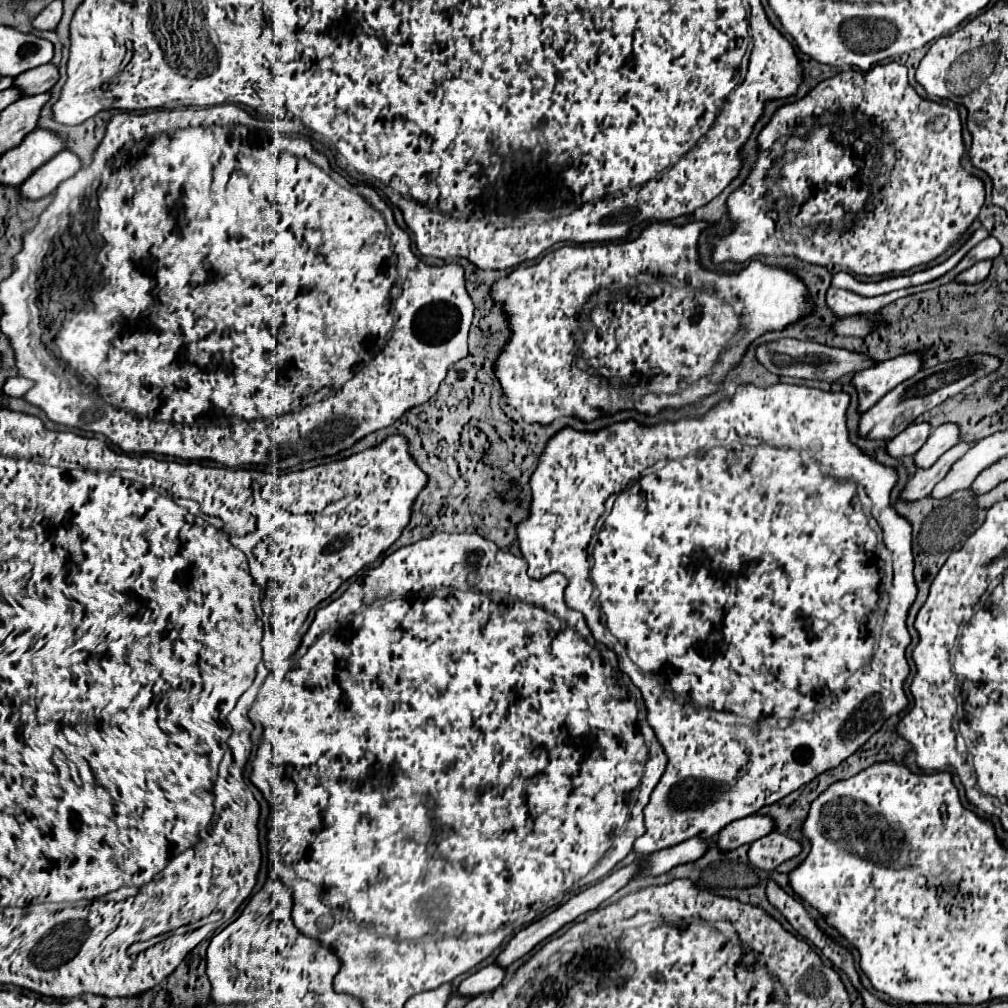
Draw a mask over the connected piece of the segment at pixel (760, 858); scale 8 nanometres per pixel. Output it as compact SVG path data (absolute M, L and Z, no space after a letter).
M771 832L769 836L751 844L749 860L755 868L775 870L785 860L791 860L791 858L799 856L801 850L803 850L803 846L797 840L787 838L779 832Z

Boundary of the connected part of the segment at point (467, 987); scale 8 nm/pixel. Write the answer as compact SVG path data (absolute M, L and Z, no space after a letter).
M489 964L485 968L477 970L475 974L467 976L459 984L457 994L459 996L467 996L467 998L475 998L475 996L485 994L485 992L495 992L495 988L501 984L503 976L505 976L503 968L499 968L497 964Z

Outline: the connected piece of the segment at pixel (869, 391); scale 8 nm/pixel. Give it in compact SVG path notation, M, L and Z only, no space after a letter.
M905 354L893 360L877 362L873 368L865 368L855 372L851 384L857 388L859 406L857 410L863 414L873 404L879 402L889 390L893 390L903 380L911 378L917 370L921 370L921 356L919 354Z

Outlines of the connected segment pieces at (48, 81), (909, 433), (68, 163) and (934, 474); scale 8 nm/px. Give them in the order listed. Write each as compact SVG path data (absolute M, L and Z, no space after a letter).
M43 64L43 66L37 66L37 68L17 76L13 82L13 88L21 88L25 92L25 96L35 96L35 94L49 92L51 86L57 82L57 78L59 78L57 66Z
M927 422L911 424L901 434L897 434L893 440L889 440L889 444L885 446L885 450L893 458L911 456L911 454L915 454L925 444L927 436L929 436L929 424Z
M61 150L57 156L53 156L49 162L45 162L41 168L37 168L21 186L19 196L25 200L39 200L55 192L55 188L65 182L67 178L75 176L75 172L81 168L79 158L69 152Z
M959 442L955 444L951 450L947 450L931 468L927 470L917 470L915 476L905 484L905 488L901 490L899 498L905 502L913 502L913 500L921 500L925 496L929 496L929 492L933 490L933 486L949 472L949 468L971 448L973 444L967 442Z

